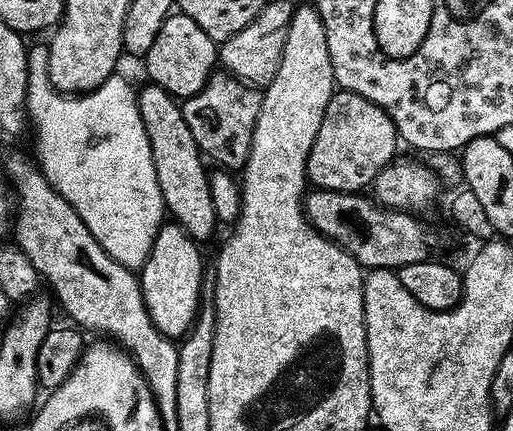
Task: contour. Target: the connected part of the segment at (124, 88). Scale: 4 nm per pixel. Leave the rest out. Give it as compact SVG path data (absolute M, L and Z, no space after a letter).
M43 42L31 44L30 70L26 81L27 114L30 127L36 130L36 155L38 166L50 185L77 211L98 245L114 261L124 267L143 267L152 252L154 237L166 219L164 194L158 189L158 177L154 173L154 161L150 153L150 141L142 125L142 117L136 104L137 92L120 76L112 74L100 87L87 93L57 91L48 76L48 49Z

